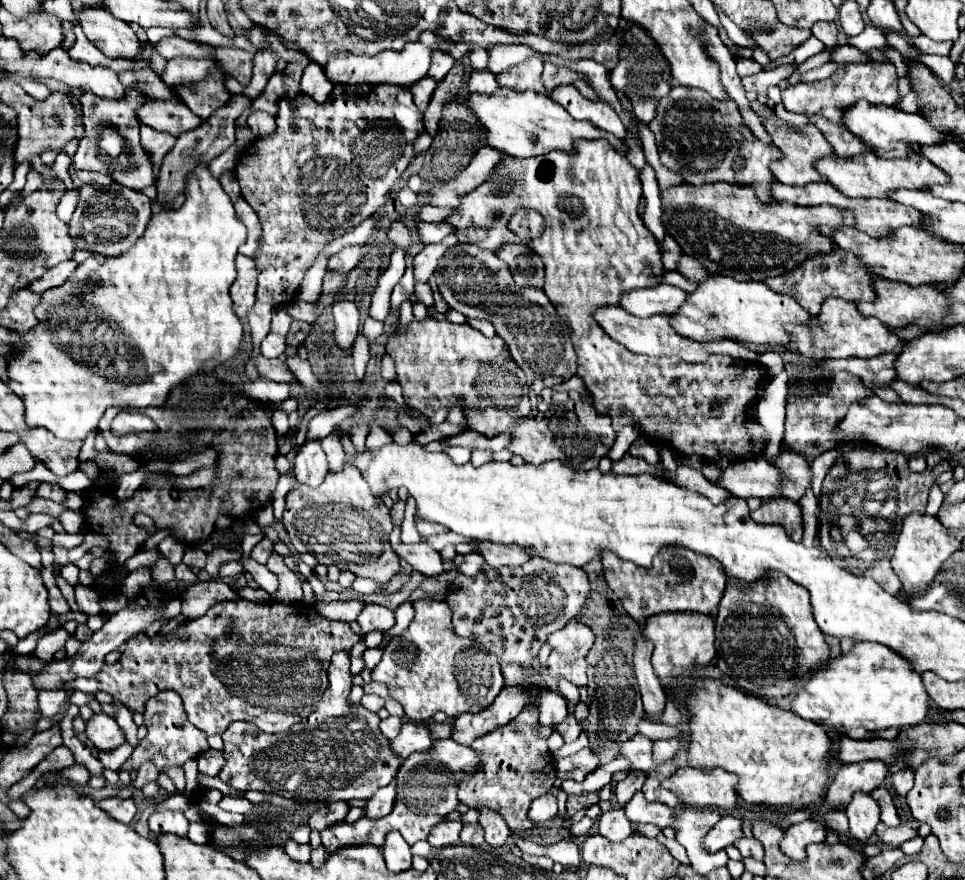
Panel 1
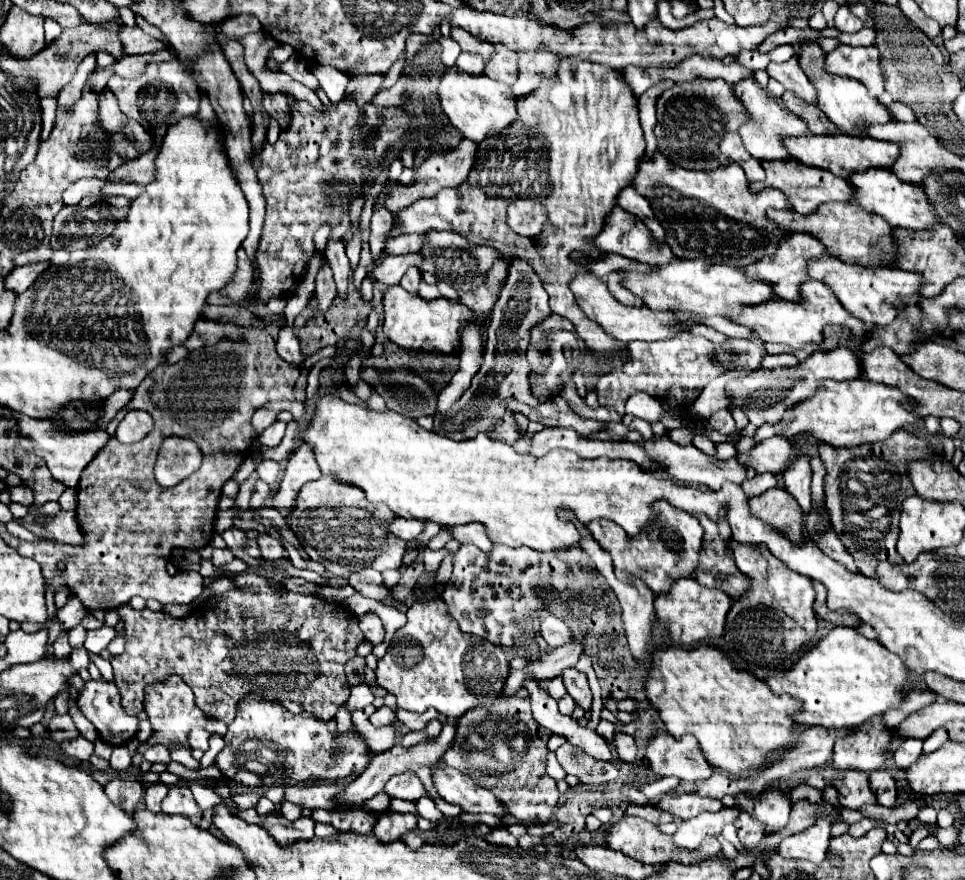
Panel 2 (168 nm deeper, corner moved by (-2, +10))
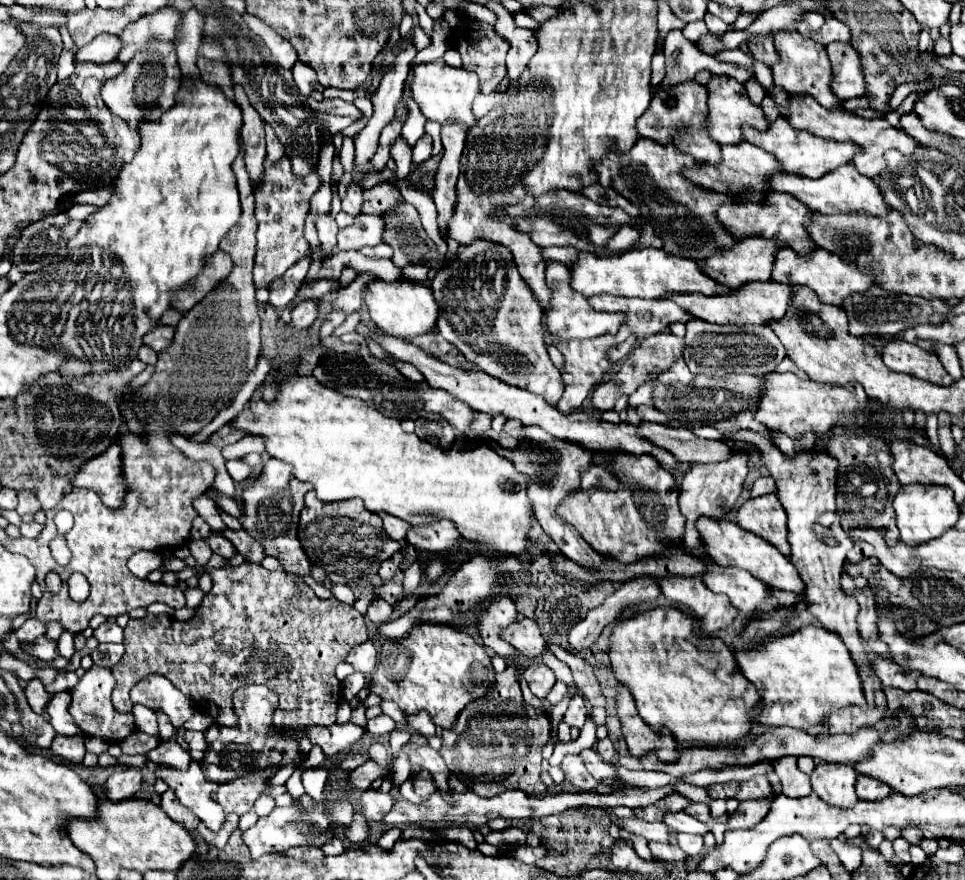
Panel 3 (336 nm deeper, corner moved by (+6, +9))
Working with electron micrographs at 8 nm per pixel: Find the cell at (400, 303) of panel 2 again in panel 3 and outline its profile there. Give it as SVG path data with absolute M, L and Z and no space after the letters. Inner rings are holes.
M374 280L366 288L366 304L370 310L372 322L380 328L382 334L392 334L398 338L414 338L420 334L430 334L436 330L438 318L438 302L428 286L416 284L410 280L396 280L396 282L382 282Z

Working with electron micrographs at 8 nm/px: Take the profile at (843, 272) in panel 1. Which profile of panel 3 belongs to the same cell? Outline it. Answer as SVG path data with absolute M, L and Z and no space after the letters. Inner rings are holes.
M742 238L736 242L736 246L720 256L712 256L706 260L696 260L698 266L710 276L716 278L718 282L730 286L730 288L738 288L750 282L768 282L770 274L772 274L772 266L776 262L776 250L780 248L778 242L772 242L768 238Z

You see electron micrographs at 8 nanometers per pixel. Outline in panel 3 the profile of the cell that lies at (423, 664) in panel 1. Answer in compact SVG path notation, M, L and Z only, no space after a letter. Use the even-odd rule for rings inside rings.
M416 624L408 636L396 638L396 642L388 640L382 644L380 650L380 664L378 670L372 674L370 692L378 694L382 700L394 700L404 712L418 712L428 710L434 724L440 728L452 728L460 710L464 710L470 702L486 696L488 686L494 684L494 668L490 656L484 646L480 646L472 636L458 632L450 626L440 624Z

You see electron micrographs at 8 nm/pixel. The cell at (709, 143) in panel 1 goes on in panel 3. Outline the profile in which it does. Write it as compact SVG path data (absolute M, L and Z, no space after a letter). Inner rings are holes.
M688 80L684 84L678 84L670 88L666 94L660 94L652 100L652 110L648 108L640 118L638 118L638 134L644 138L652 138L660 142L662 146L674 144L676 150L690 154L696 162L706 162L706 164L720 164L720 144L714 142L708 134L706 128L706 118L708 118L708 90L694 82Z

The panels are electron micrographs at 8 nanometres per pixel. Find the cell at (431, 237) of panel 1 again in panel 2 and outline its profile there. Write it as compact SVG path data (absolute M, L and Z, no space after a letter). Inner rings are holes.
M401 235L390 237L384 246L384 251L388 255L402 255L406 253L415 253L420 250L424 243L426 235Z

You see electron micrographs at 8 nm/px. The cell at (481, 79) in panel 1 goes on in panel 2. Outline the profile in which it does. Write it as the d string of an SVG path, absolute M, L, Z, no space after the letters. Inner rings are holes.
M460 53L460 57L456 59L456 67L462 69L464 73L472 73L472 75L482 75L484 69L484 61L480 55L476 53Z

